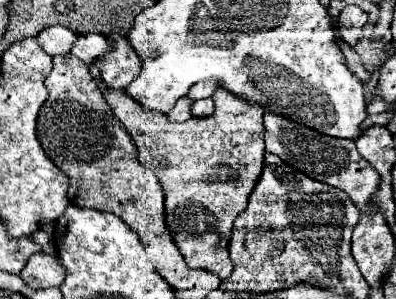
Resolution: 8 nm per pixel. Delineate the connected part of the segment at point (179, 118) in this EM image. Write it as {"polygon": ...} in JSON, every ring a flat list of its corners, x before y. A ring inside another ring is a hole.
{"polygon":[[179,98,177,104,171,108,171,112,167,112,167,118,171,122,185,122,185,120,189,120,191,118,191,108,189,106,191,106,189,100]]}

